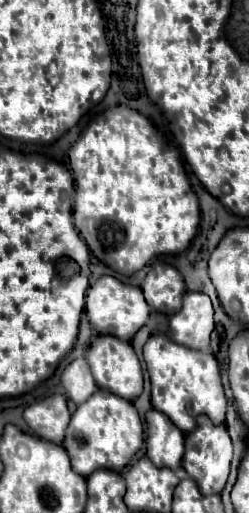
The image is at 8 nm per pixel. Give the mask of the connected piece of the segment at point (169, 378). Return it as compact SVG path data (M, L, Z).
M151 335L143 347L143 357L151 377L151 403L157 411L169 415L181 431L197 427L197 415L207 415L215 425L225 423L227 397L219 375L219 363L209 351L195 351L175 343L167 335Z

